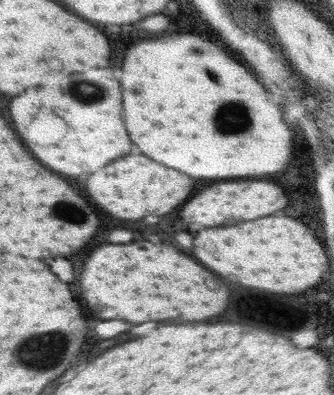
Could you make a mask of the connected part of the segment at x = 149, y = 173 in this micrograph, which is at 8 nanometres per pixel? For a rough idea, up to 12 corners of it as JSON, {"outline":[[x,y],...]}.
{"outline":[[129,154],[93,172],[91,200],[111,216],[161,216],[193,178]]}

